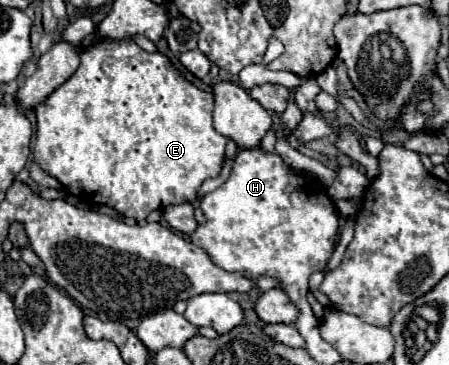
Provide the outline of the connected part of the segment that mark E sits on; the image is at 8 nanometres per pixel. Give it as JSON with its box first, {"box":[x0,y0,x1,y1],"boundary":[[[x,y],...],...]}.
{"box":[33,36,227,220],"boundary":[[[99,36],[95,40],[95,44],[79,48],[79,58],[81,58],[81,64],[73,72],[73,76],[67,82],[63,82],[43,104],[39,104],[35,108],[35,112],[37,112],[37,134],[35,134],[35,146],[33,146],[33,160],[47,174],[55,176],[63,184],[63,188],[69,194],[77,196],[83,204],[87,204],[87,206],[107,204],[107,206],[115,208],[117,212],[121,212],[125,216],[131,216],[135,220],[145,220],[149,212],[163,210],[165,206],[171,206],[171,204],[193,202],[195,196],[197,196],[199,186],[207,178],[215,178],[221,172],[221,166],[223,166],[223,160],[225,160],[227,138],[217,134],[215,128],[213,128],[213,94],[195,88],[189,80],[185,80],[179,72],[175,72],[175,66],[169,62],[167,56],[163,56],[159,52],[149,54],[129,38],[113,40],[113,38]]]}

